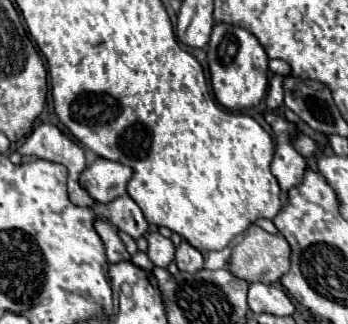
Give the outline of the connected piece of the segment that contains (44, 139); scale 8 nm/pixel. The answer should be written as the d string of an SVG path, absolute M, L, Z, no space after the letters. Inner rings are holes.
M42 123L22 145L22 155L32 155L52 163L60 163L68 169L68 197L74 205L92 207L94 199L80 187L80 173L86 169L84 149L70 141L56 125Z

